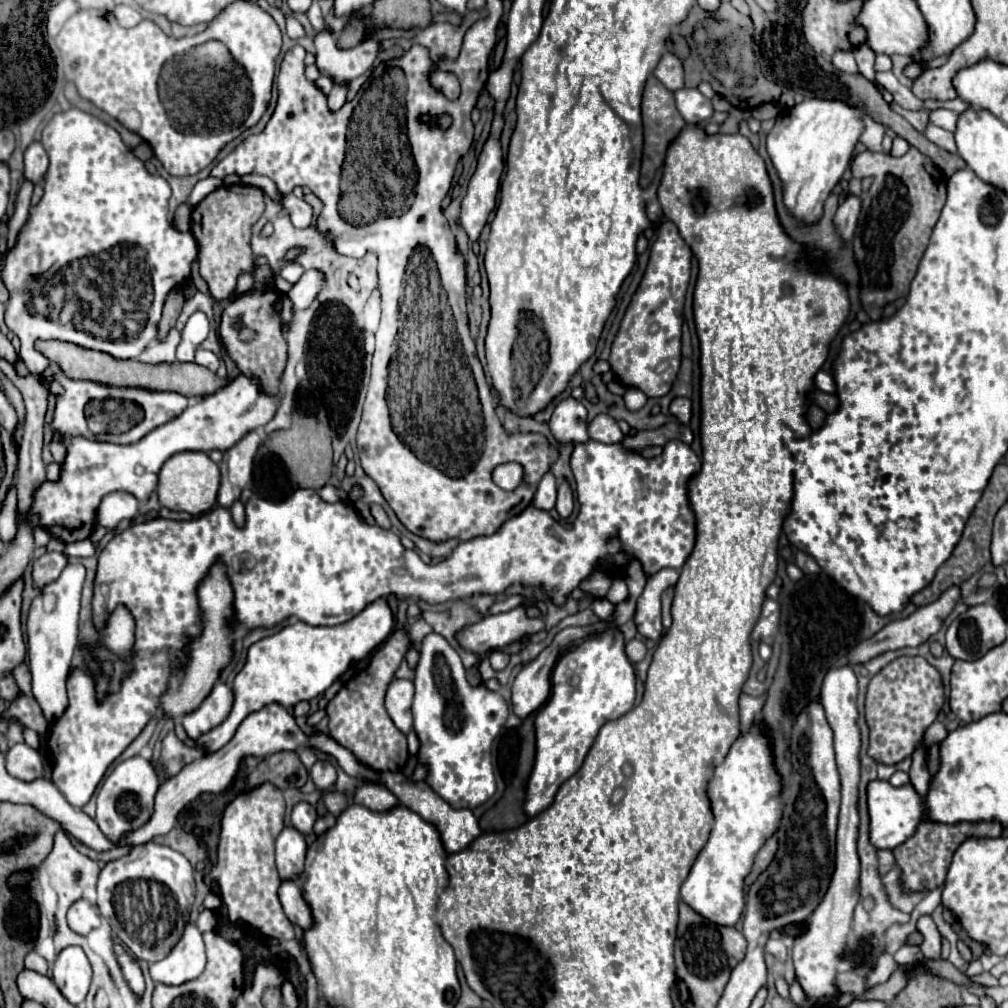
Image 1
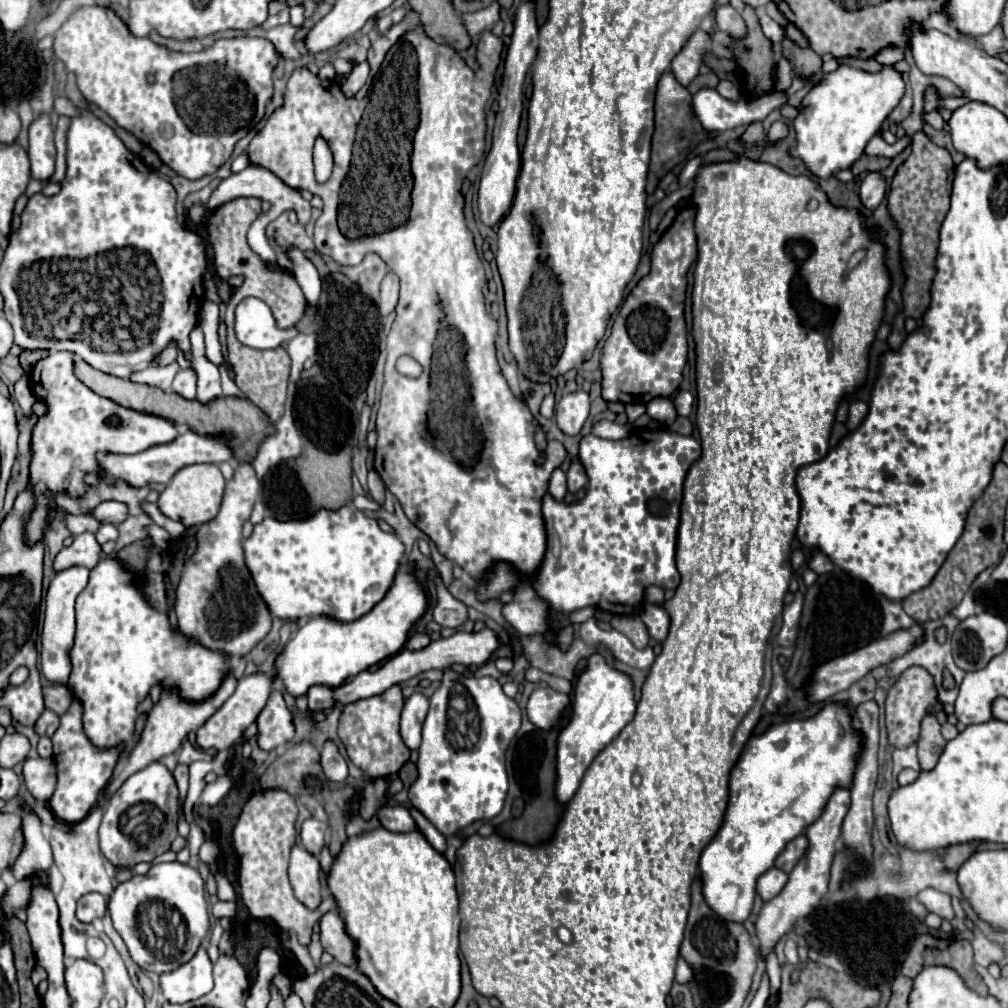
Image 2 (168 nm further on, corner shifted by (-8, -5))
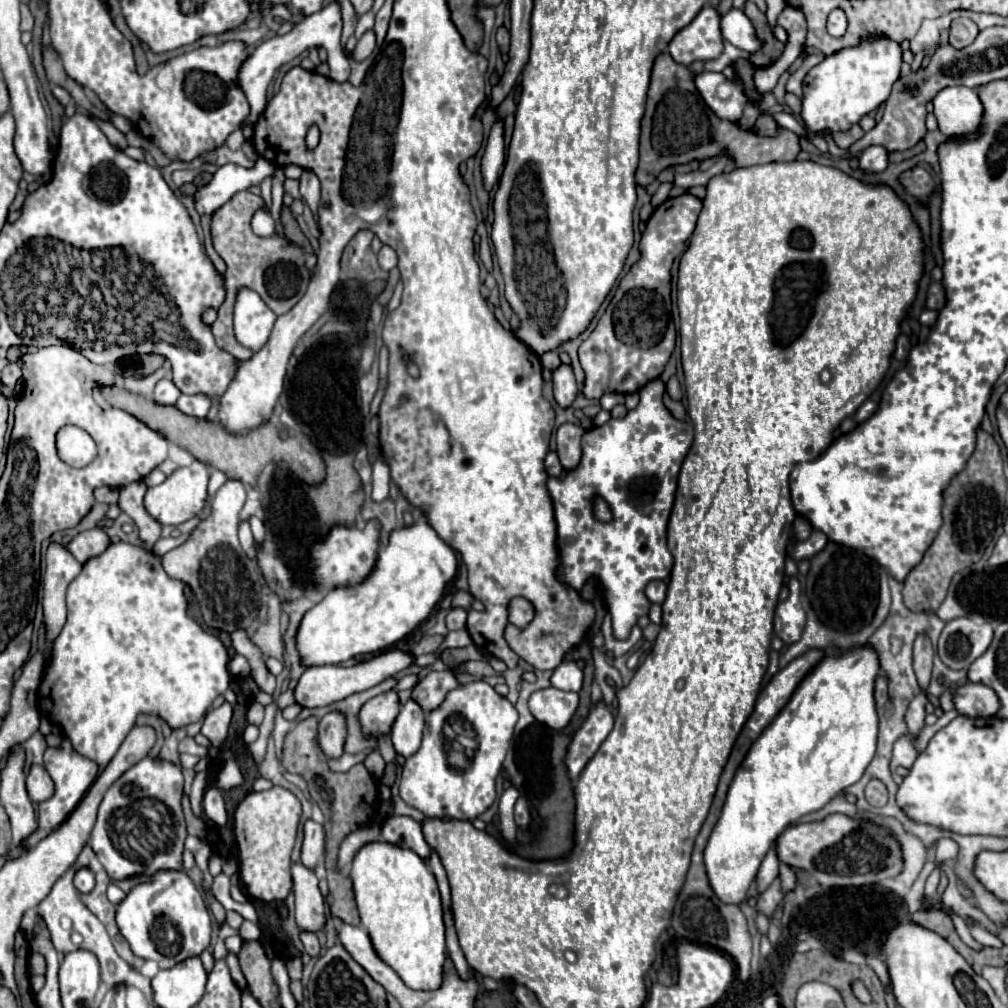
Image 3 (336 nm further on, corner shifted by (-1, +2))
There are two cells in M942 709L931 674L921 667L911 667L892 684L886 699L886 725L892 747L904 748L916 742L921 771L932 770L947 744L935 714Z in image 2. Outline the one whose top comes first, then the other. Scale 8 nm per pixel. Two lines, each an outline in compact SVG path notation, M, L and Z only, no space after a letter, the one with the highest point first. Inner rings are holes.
M911 667L892 684L886 699L886 725L892 747L904 748L919 739L921 720L927 712L942 709L931 674L921 667Z
M927 712L921 720L918 746L918 760L921 771L932 770L937 765L939 756L947 744L947 740L941 734L941 725L937 722L936 713Z

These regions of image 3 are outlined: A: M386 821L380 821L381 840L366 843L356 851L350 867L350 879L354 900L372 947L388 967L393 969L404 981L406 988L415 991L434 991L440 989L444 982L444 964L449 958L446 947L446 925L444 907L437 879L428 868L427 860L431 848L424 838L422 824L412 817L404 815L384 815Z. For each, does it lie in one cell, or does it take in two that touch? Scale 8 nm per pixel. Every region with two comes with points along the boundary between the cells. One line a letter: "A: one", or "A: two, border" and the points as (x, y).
A: two, border (381, 840), (386, 840), (401, 847), (411, 848), (426, 860)

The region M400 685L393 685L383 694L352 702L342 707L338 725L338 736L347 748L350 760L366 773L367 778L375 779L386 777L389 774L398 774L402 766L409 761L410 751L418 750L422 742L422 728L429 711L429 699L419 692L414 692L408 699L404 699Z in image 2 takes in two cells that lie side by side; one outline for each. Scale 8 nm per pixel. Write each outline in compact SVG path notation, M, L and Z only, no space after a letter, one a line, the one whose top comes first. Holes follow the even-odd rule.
M393 685L383 694L342 707L338 736L344 742L350 760L366 773L369 779L398 774L402 766L410 760L410 750L405 746L400 734L400 717L405 705L401 690L400 685Z
M419 692L405 699L400 717L401 739L409 750L418 750L422 742L422 728L429 711L429 699Z

